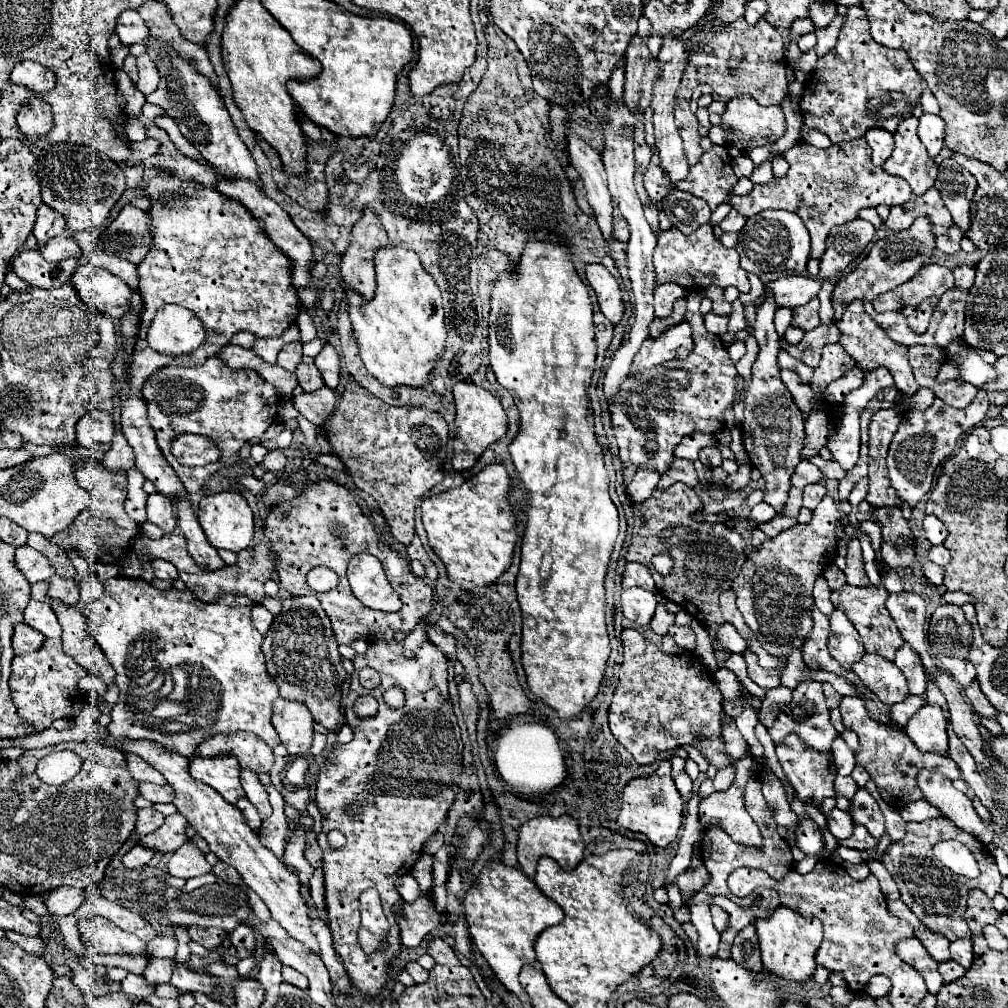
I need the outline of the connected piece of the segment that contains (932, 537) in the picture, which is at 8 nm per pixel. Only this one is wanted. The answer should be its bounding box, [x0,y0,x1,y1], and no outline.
[923,515,947,545]

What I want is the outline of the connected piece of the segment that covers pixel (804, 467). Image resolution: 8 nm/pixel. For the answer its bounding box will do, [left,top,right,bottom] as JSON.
[791,461,821,489]

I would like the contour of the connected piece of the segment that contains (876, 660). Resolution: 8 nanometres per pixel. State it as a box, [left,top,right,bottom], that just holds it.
[853,653,909,705]

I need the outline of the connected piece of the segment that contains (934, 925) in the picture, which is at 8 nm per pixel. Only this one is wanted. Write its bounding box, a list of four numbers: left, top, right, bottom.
[883,817,1001,941]

